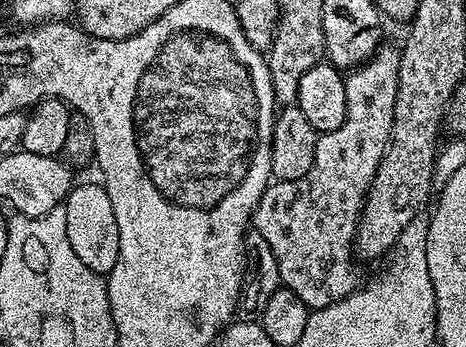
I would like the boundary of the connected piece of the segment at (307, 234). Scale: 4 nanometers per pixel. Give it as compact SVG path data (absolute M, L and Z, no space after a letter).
M389 43L383 44L375 51L372 57L369 57L365 63L359 65L356 69L351 69L345 74L346 78L346 98L348 99L348 111L344 123L340 123L340 127L336 127L336 131L331 133L323 133L319 136L316 143L316 151L312 159L312 167L308 171L308 175L304 175L295 181L274 181L266 186L264 195L260 199L260 203L254 208L252 218L253 232L260 234L264 239L264 243L268 243L272 249L272 254L276 255L276 267L278 268L278 280L287 289L291 289L296 295L300 295L300 299L306 304L306 308L313 311L323 309L329 305L335 305L337 301L342 301L359 288L358 269L354 266L355 258L352 256L354 247L354 232L358 226L358 216L362 213L362 204L366 198L366 192L370 190L372 179L376 175L376 167L380 167L380 159L386 150L386 144L390 142L390 132L392 131L392 115L396 111L396 87L398 86L398 72L400 71L400 52L394 49Z

